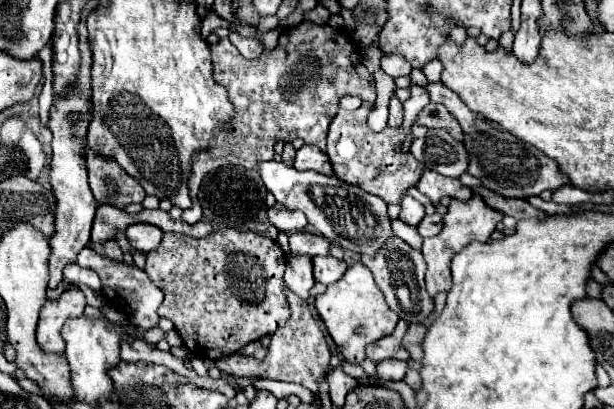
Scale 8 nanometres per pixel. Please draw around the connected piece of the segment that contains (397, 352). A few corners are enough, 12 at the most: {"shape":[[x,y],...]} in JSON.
{"shape":[[400,319],[391,335],[367,345],[367,359],[407,361],[401,347],[407,321]]}

